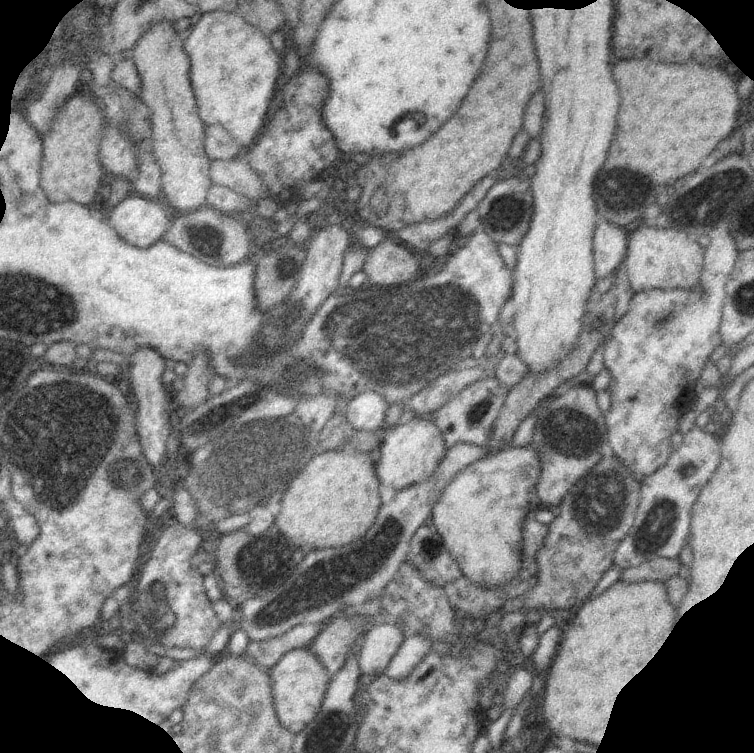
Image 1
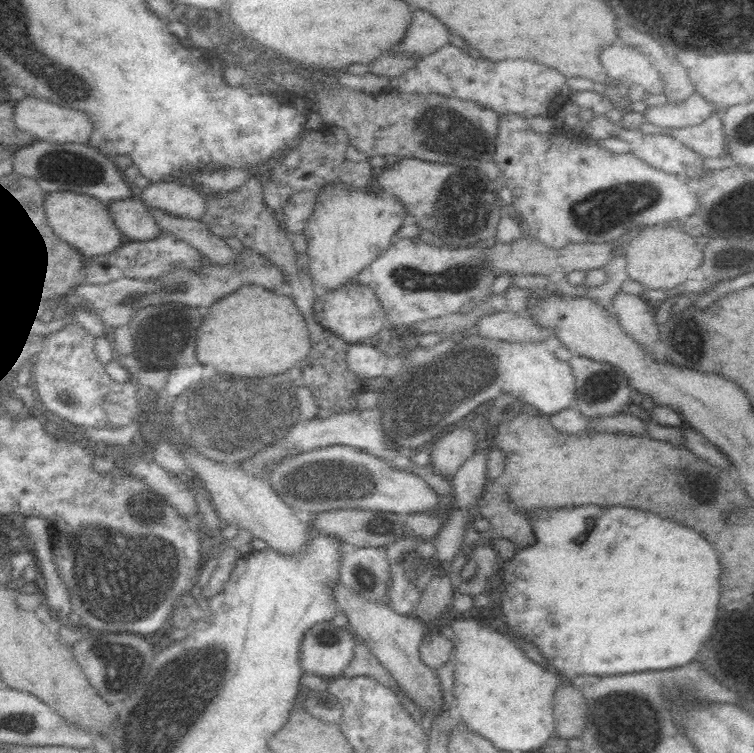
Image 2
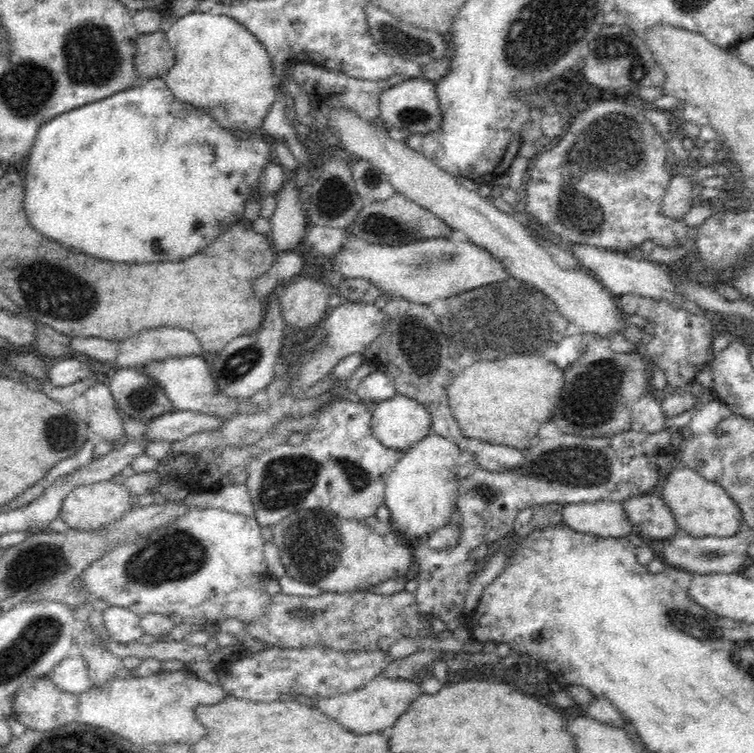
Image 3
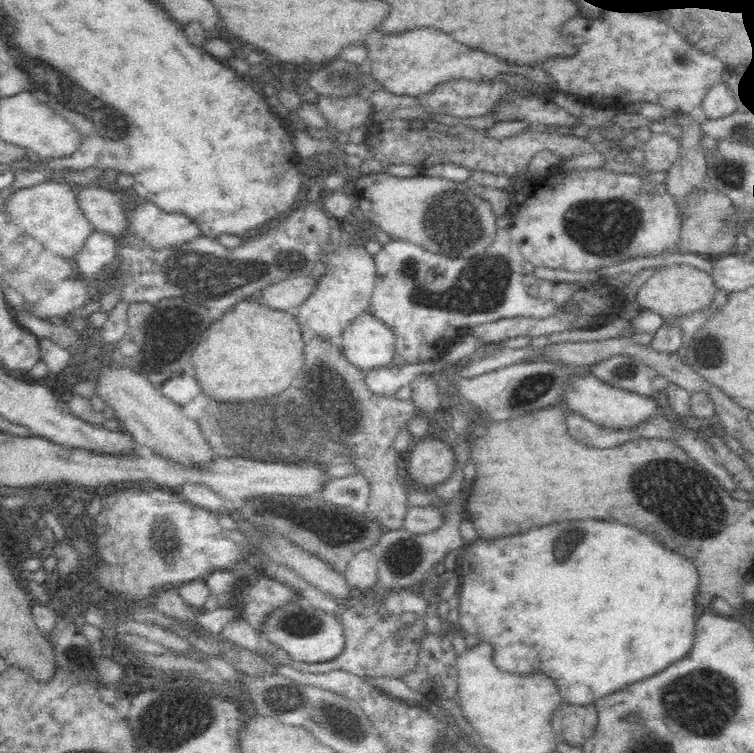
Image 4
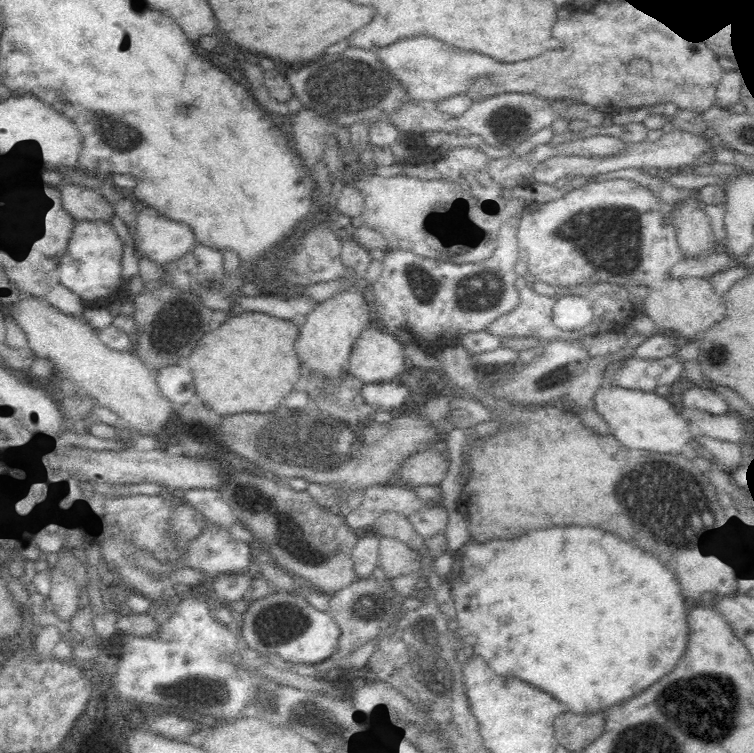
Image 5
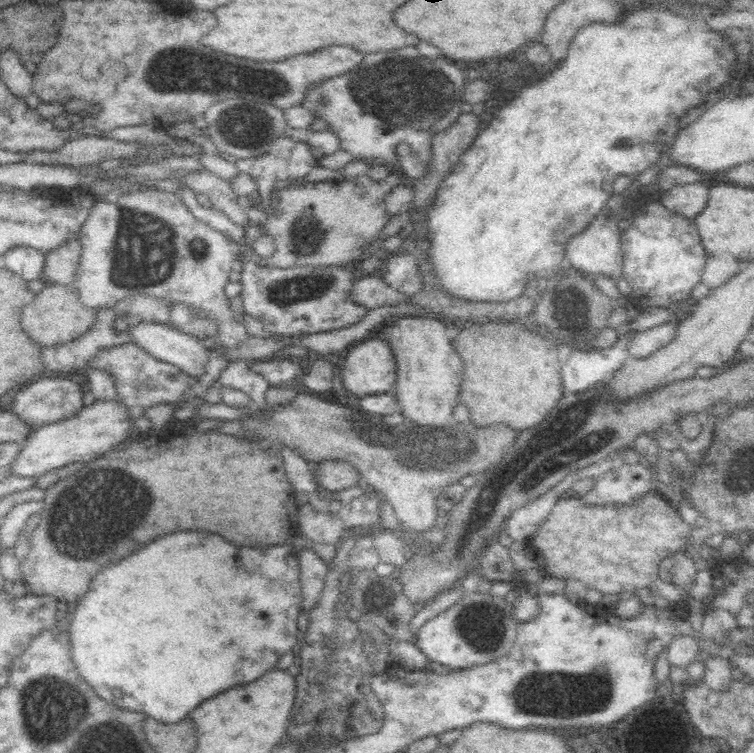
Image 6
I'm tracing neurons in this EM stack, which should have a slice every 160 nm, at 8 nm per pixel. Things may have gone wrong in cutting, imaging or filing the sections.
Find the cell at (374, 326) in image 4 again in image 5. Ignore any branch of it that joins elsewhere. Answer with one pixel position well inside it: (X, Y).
(377, 358)

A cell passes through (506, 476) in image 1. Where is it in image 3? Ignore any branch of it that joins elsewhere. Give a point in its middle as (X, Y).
(422, 489)

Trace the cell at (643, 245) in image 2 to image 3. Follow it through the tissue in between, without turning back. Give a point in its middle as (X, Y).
(93, 506)

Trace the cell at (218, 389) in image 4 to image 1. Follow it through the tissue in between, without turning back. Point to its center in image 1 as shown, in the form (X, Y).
(332, 500)

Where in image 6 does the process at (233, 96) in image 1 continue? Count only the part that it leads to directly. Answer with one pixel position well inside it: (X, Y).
(236, 731)

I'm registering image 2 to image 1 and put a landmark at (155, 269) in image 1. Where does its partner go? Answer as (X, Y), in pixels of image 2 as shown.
(306, 612)

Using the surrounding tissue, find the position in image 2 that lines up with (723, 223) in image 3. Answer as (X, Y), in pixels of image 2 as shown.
(18, 498)

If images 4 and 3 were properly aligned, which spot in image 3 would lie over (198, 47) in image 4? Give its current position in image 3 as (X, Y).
(585, 688)

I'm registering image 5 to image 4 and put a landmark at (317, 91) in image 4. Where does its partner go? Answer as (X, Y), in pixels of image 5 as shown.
(317, 91)

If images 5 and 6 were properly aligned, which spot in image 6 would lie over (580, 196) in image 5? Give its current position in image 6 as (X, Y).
(173, 196)

